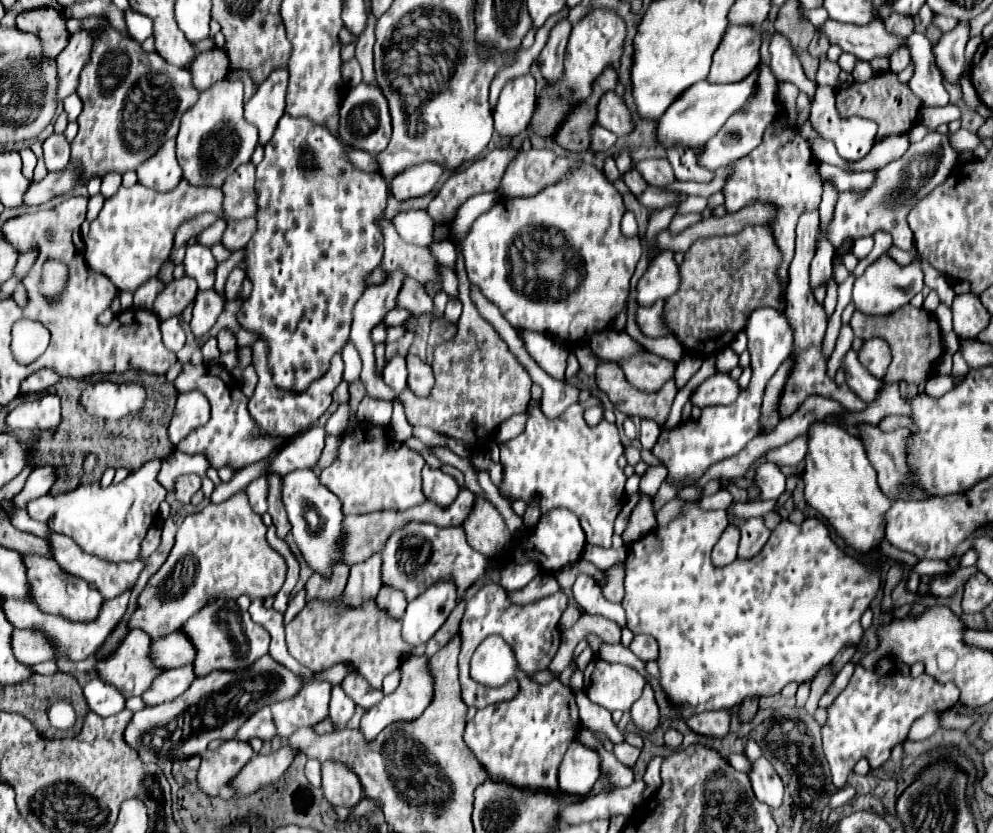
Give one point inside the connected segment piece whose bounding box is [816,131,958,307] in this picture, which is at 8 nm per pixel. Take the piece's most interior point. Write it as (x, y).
(898, 187)

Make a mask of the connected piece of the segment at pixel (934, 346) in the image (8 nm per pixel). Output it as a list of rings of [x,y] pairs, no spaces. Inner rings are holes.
[[[904,305],[902,309],[882,315],[882,317],[872,317],[864,315],[860,311],[854,311],[852,321],[850,321],[854,335],[860,339],[870,339],[870,337],[882,337],[892,351],[892,363],[886,371],[884,381],[886,383],[914,383],[918,385],[922,379],[930,377],[934,367],[938,365],[940,357],[944,355],[944,345],[942,345],[942,331],[938,327],[938,321],[932,313],[924,309],[916,309],[912,305]]]

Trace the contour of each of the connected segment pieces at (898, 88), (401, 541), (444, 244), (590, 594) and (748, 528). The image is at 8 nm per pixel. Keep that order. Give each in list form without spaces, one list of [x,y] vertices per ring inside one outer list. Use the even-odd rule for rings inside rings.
[[[880,73],[880,75],[874,75],[866,83],[852,83],[846,91],[840,91],[836,95],[836,109],[838,109],[840,117],[858,115],[858,117],[874,119],[880,125],[878,135],[882,139],[882,137],[888,137],[888,135],[900,135],[900,133],[910,131],[918,121],[920,101],[910,93],[908,85],[898,81],[896,75]]]
[[[408,523],[398,529],[386,543],[382,553],[382,585],[402,589],[402,593],[406,593],[406,601],[414,601],[414,597],[430,585],[438,581],[454,581],[454,585],[458,585],[460,603],[464,601],[468,587],[484,579],[486,565],[488,559],[466,543],[462,527],[442,529],[430,523]]]
[[[436,239],[438,243],[434,243],[430,247],[430,251],[438,257],[440,265],[444,267],[450,267],[452,271],[456,271],[456,251],[454,251],[454,243],[450,239]]]
[[[578,573],[576,583],[572,587],[572,595],[586,613],[604,615],[604,617],[616,621],[620,627],[626,627],[626,615],[624,615],[622,605],[616,605],[616,603],[610,603],[608,599],[604,599],[602,589],[596,585],[596,581],[590,575]]]
[[[762,517],[748,519],[740,527],[740,547],[738,547],[738,559],[750,559],[756,553],[762,551],[770,537],[770,529],[764,525]]]

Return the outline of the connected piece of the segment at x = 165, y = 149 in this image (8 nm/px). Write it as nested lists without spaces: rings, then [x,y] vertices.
[[[174,139],[166,141],[154,157],[144,161],[138,167],[138,183],[146,185],[150,189],[158,189],[160,193],[166,193],[174,189],[182,179],[182,169],[176,161],[176,143]]]

